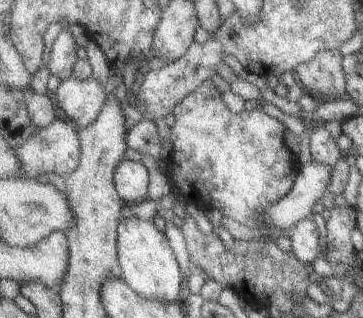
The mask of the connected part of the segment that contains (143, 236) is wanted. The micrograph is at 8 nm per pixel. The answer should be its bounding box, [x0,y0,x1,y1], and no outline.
[117,216,183,302]

